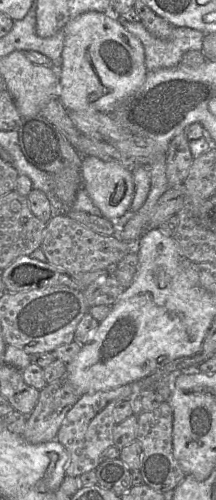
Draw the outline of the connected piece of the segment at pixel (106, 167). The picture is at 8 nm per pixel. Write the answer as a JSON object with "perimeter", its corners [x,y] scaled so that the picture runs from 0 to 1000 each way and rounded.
{"perimeter":[[[426,310],[384,314],[380,372],[486,436],[556,436],[597,420],[620,394],[625,370],[611,342],[546,324],[477,322]]]}

